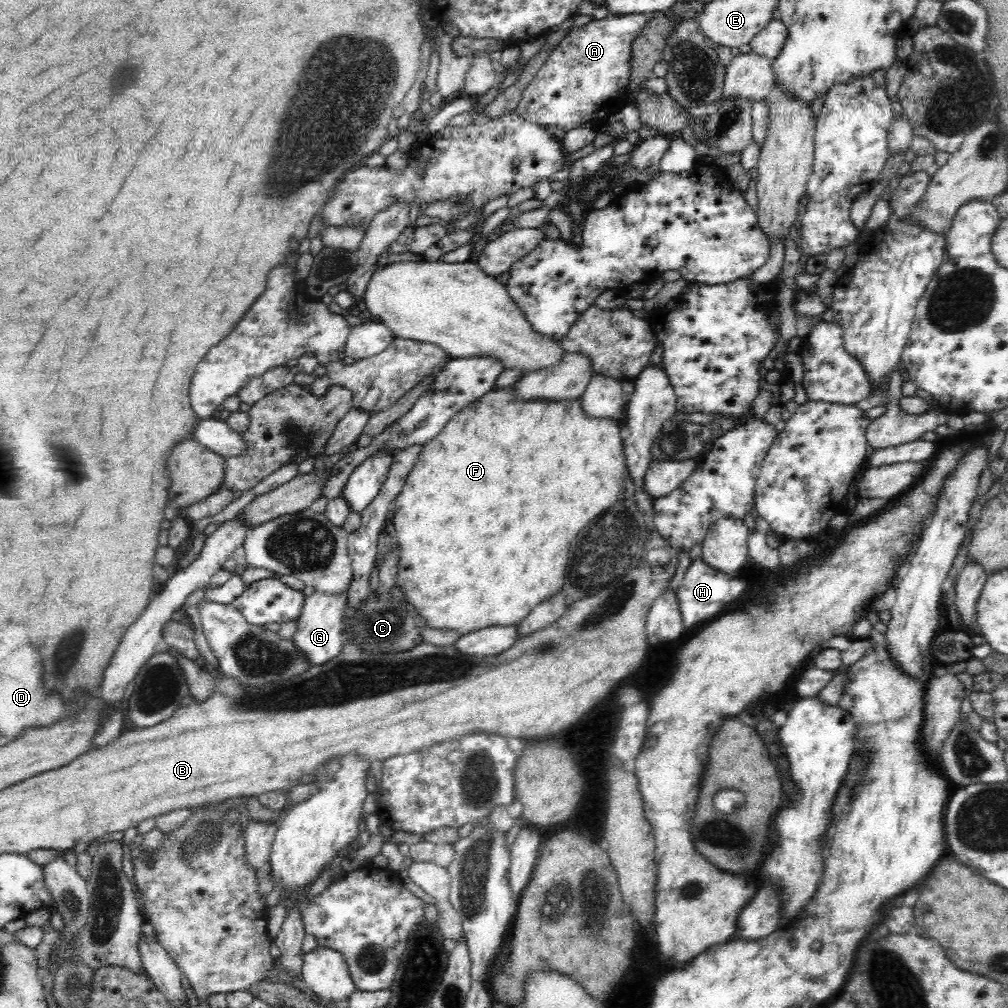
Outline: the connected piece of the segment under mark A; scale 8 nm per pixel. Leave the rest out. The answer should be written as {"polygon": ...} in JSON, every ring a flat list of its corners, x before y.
{"polygon":[[608,13,608,16,601,18,600,20,592,20,589,23,581,26,577,30,570,31,564,40,551,52,548,60,544,63,544,66,535,74,535,77,527,84,523,90,522,98,515,111,528,122,538,123,542,127,544,126,558,126,558,128,564,128,566,131,571,128,576,128,580,124,600,124,604,118,613,118,614,114,618,110,622,110,630,100,628,96,628,72,630,70,630,46,633,38,636,38,637,34,640,34,645,23,652,17,659,16,661,13,646,13,646,14,629,14,629,15,613,15]]}

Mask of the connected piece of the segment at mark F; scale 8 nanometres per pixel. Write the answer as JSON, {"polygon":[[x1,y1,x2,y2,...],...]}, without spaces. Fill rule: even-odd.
{"polygon":[[512,387,492,388,477,401,457,412,440,434,422,447,400,494,396,495,392,502,394,518,391,528,399,549,395,584,401,590,399,595,409,604,412,613,416,618,423,618,428,628,455,631,464,636,492,626,517,626,535,606,562,590,570,542,576,538,576,534,592,518,608,510,608,506,612,506,614,502,618,502,627,470,625,448,620,441,622,424,615,419,586,418,580,399,558,402,514,401,510,390]]}

